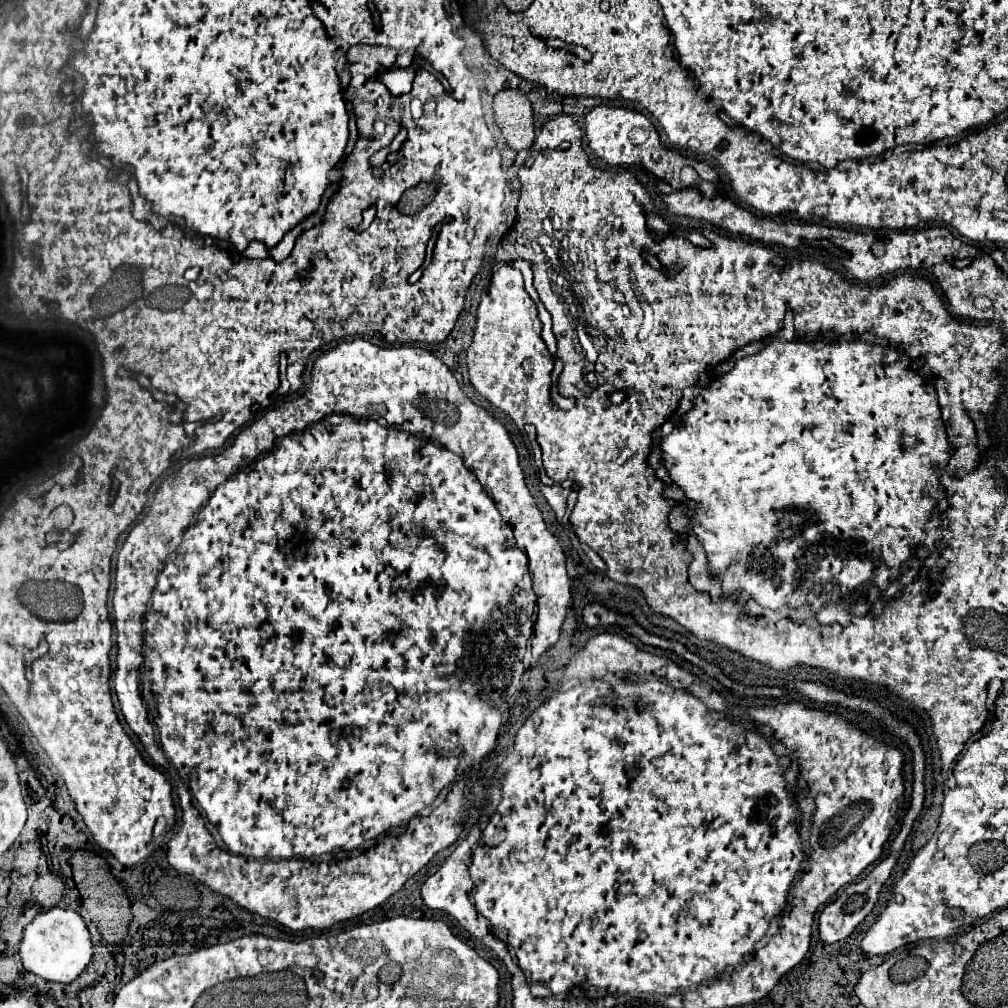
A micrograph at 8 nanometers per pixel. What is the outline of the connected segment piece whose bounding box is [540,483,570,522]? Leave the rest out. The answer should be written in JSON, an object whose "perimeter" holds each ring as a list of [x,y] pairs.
{"perimeter":[[[540,483],[540,490],[548,504],[553,509],[556,519],[559,522],[562,522],[566,512],[567,497],[570,489],[565,489],[560,485],[546,486]]]}

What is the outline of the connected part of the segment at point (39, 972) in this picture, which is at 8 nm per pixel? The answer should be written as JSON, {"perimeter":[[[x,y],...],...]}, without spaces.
{"perimeter":[[[52,908],[48,912],[38,914],[24,928],[24,938],[20,944],[22,964],[26,970],[34,972],[36,976],[40,976],[48,982],[60,982],[60,984],[74,982],[84,972],[84,968],[90,964],[92,954],[94,954],[92,936],[90,936],[82,916],[74,910]]]}

